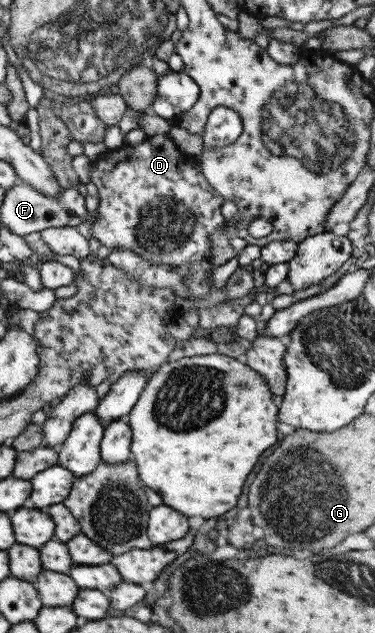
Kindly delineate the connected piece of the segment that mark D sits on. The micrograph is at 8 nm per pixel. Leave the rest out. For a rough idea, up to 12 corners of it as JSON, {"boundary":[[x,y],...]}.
{"boundary":[[168,135],[89,162],[79,229],[185,271],[240,216]]}

